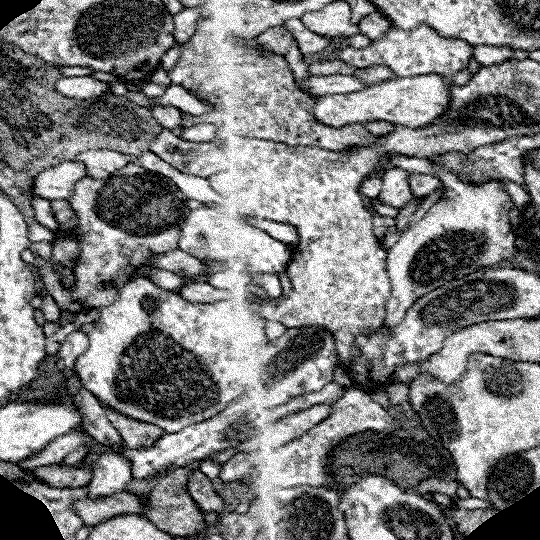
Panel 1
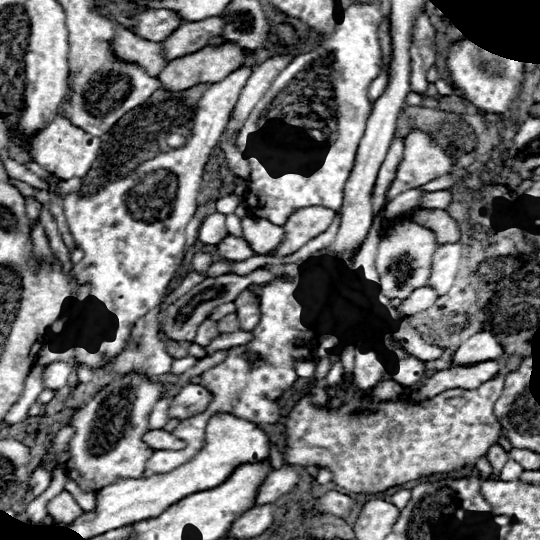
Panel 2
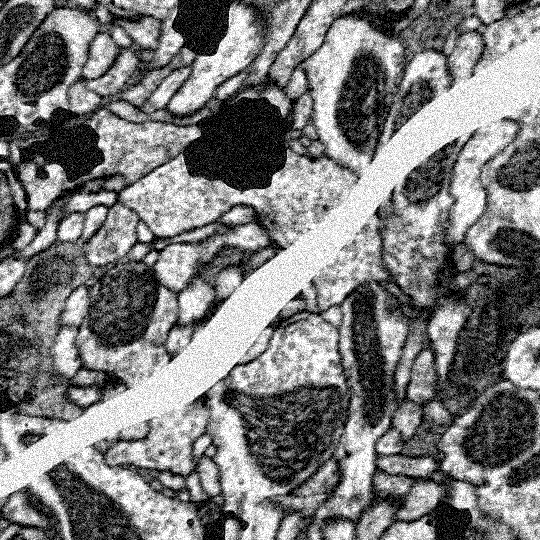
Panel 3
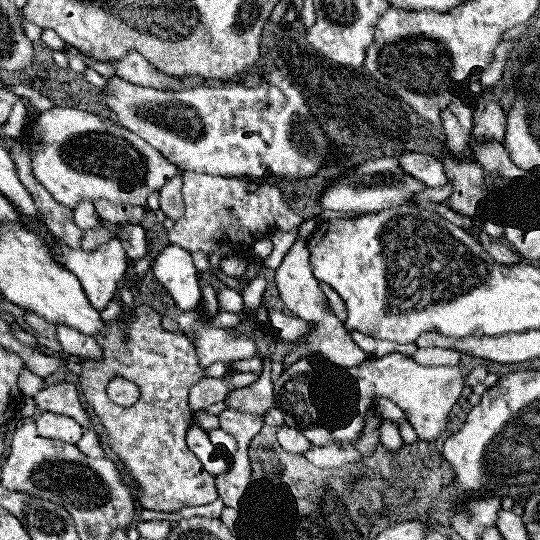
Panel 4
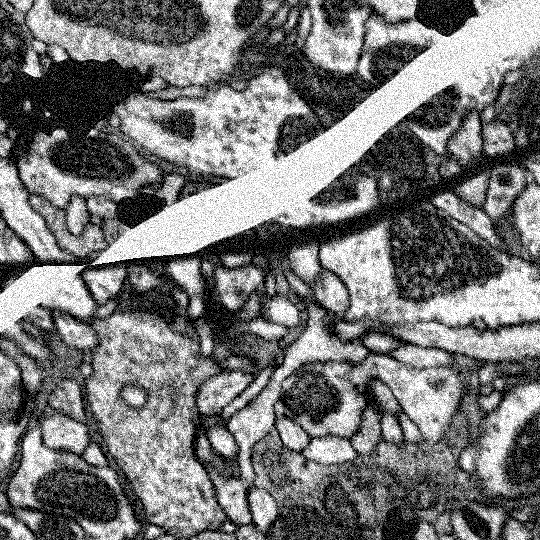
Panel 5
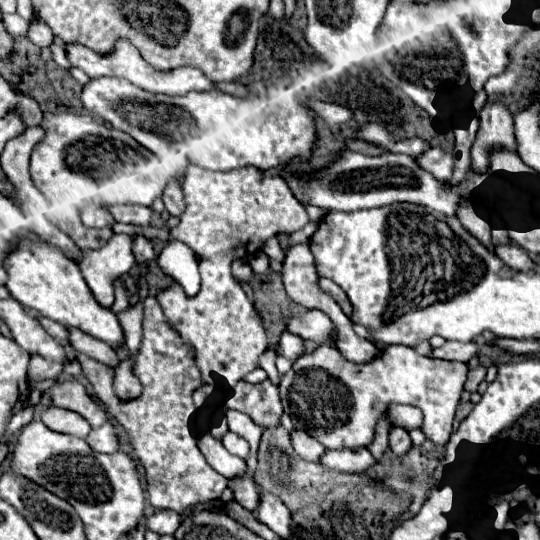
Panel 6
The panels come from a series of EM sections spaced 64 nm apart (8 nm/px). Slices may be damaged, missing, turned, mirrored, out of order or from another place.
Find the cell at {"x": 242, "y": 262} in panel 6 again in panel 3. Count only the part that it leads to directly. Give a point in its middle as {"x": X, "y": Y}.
{"x": 241, "y": 214}

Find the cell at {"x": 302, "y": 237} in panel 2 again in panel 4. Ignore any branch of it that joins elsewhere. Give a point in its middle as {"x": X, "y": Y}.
{"x": 333, "y": 300}

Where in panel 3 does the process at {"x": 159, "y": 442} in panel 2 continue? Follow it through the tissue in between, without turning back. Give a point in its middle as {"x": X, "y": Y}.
{"x": 296, "y": 85}

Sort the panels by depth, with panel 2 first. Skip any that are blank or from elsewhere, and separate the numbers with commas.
2, 5, 4, 6, 3, 1

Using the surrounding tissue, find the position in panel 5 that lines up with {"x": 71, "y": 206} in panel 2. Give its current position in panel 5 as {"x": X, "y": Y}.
{"x": 281, "y": 66}

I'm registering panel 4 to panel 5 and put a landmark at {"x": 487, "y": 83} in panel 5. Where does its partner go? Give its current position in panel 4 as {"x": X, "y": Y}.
{"x": 472, "y": 46}

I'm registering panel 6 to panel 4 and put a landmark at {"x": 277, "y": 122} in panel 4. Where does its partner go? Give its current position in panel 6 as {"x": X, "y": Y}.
{"x": 281, "y": 118}

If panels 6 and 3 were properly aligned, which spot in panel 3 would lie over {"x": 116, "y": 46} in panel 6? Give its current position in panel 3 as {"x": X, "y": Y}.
{"x": 503, "y": 128}

